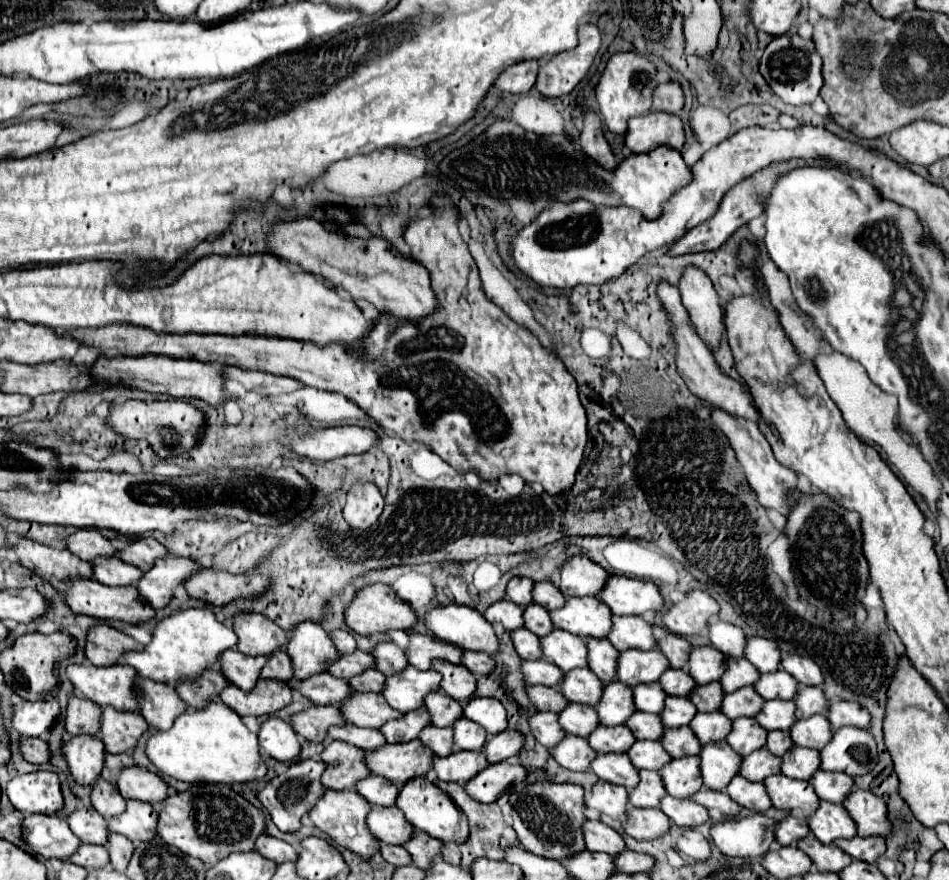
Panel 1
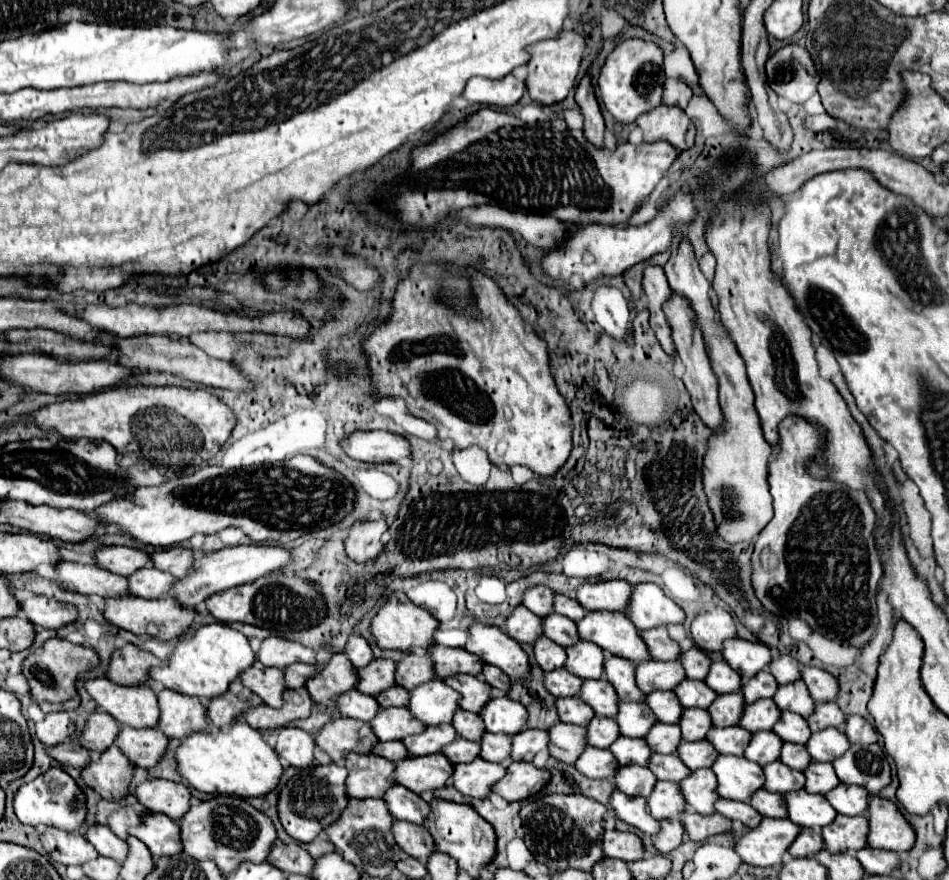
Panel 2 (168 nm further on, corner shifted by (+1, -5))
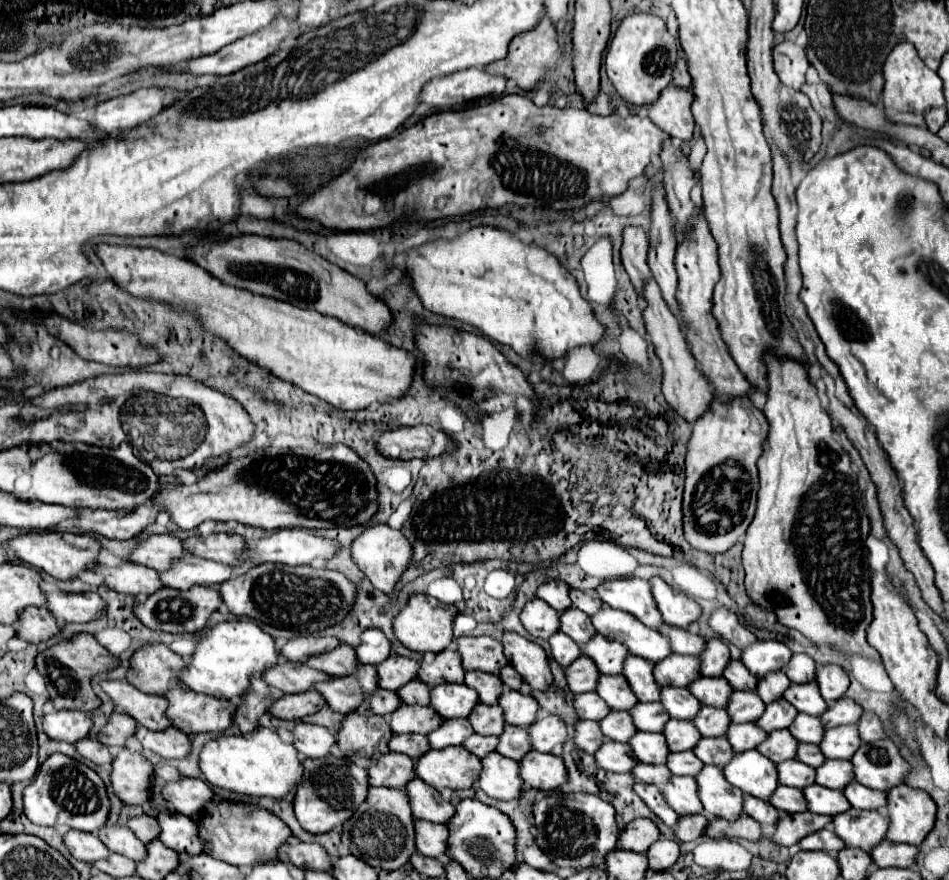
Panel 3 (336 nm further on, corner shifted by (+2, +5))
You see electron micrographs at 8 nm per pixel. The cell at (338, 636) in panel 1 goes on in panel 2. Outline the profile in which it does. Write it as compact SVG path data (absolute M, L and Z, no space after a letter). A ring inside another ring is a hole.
M352 634L348 638L348 644L346 644L344 652L346 652L346 656L348 656L348 660L352 662L354 668L362 668L372 660L372 650L370 650L368 642L358 634Z

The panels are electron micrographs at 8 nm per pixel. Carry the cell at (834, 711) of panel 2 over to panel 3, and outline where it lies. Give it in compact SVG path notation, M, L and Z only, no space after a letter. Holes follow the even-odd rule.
M841 698L833 706L829 706L829 710L821 716L821 722L825 728L855 724L859 722L859 714L863 714L863 708L857 702L853 702L851 698Z

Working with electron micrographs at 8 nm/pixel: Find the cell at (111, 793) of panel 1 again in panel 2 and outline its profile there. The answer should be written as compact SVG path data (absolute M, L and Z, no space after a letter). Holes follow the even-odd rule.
M122 806L120 810L116 810L108 816L108 828L122 840L128 838L126 830L130 826L136 826L136 824L140 824L140 816L130 806Z

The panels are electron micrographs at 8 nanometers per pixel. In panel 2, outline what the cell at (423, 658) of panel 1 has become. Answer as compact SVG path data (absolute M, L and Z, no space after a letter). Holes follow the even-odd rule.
M432 644L428 648L428 656L432 658L432 664L434 664L434 676L442 680L446 676L456 676L456 674L480 676L480 670L484 666L484 662L480 662L478 656L466 652L464 648Z

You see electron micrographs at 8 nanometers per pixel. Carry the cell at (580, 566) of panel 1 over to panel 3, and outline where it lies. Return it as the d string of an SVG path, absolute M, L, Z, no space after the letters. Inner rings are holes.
M619 578L603 582L597 590L599 598L611 608L623 610L639 618L645 626L659 628L663 624L659 608L655 608L655 598L651 594L651 582L639 578Z

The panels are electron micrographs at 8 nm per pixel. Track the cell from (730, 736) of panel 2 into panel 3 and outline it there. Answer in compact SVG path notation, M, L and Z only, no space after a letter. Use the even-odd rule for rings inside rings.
M731 724L727 730L727 740L735 752L757 748L767 738L765 730L755 724Z

